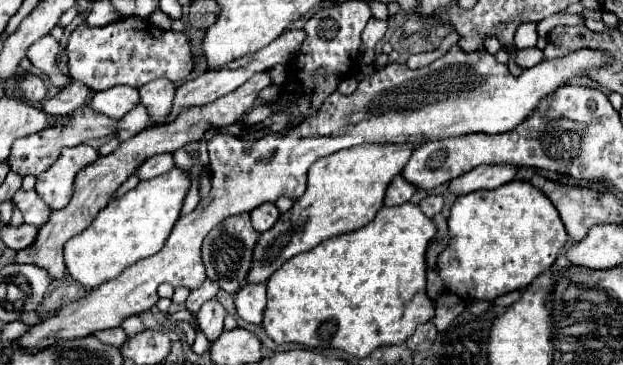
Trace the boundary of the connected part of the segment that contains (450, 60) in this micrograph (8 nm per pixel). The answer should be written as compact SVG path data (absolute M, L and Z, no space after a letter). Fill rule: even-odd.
M454 45L444 57L420 69L408 69L400 63L378 67L374 75L368 75L358 83L358 89L352 95L334 91L326 97L318 115L308 117L286 137L274 133L266 135L256 141L254 149L248 153L244 153L244 141L240 137L214 135L208 141L212 189L192 213L182 215L176 221L162 251L136 261L118 277L92 289L86 297L62 307L54 317L28 327L28 331L18 337L18 345L26 345L26 349L46 349L46 345L54 345L54 341L84 339L96 331L120 327L126 317L148 311L158 303L156 289L160 283L198 289L206 279L200 247L208 231L232 215L250 213L258 205L276 201L282 195L290 199L302 197L306 191L306 173L318 157L366 143L400 145L470 133L506 133L522 123L546 95L554 93L570 79L582 77L584 69L594 69L606 63L606 53L580 49L560 59L542 61L524 69L520 77L514 77L508 67L498 63L490 53L464 53ZM264 141L272 141L276 147L270 161L264 161Z

